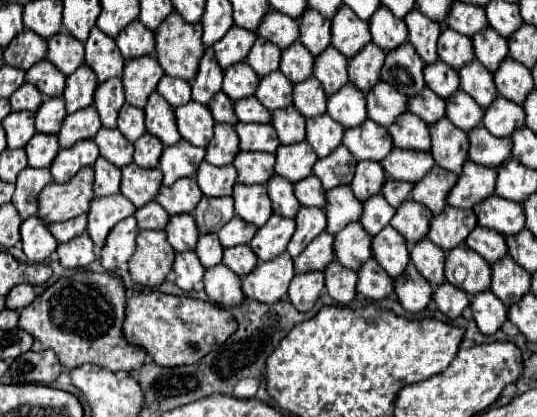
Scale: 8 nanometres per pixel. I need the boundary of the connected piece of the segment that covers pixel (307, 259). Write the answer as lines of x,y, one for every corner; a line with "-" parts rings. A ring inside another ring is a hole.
321,232
303,252
295,258
297,272
311,272
311,270
325,270
335,260
333,250
335,238
327,232

